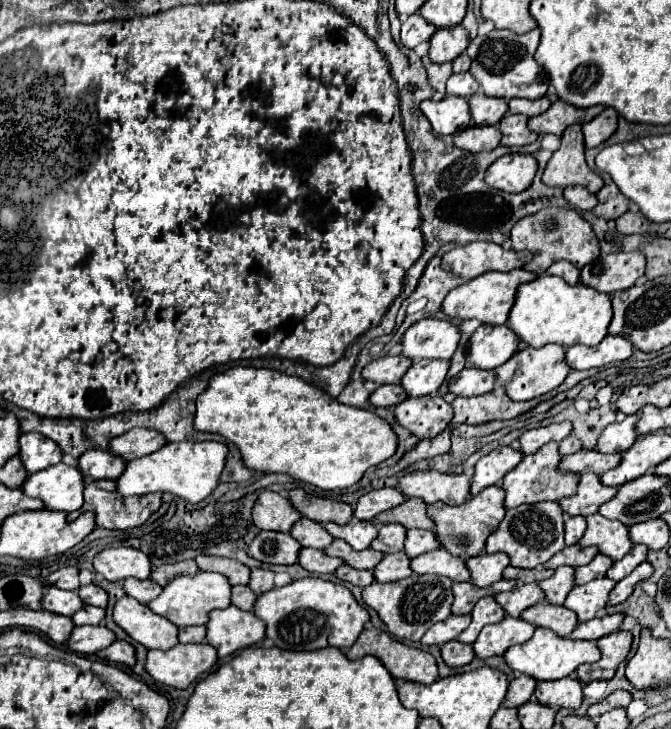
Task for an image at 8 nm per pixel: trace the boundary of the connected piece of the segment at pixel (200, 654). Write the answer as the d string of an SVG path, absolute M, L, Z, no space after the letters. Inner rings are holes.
M208 642L176 644L170 650L148 650L146 670L162 684L188 688L218 662L216 650Z

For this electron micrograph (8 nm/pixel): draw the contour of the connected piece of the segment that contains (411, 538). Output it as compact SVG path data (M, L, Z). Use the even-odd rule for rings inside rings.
M408 530L408 538L404 542L404 552L410 558L414 558L414 556L430 552L438 546L440 546L440 542L436 540L436 534L432 530Z

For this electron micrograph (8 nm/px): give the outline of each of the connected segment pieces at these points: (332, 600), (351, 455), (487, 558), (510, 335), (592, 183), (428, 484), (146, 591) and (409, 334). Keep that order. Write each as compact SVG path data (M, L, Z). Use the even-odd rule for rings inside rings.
M314 576L294 580L282 588L272 588L256 600L254 614L266 622L266 636L282 650L320 650L334 646L348 652L370 620L368 610L356 602L344 584Z
M232 366L226 372L214 374L208 388L196 398L194 430L224 436L240 450L244 466L254 472L286 474L322 490L342 490L358 484L370 466L380 464L396 452L396 434L390 424L374 412L338 404L334 398L328 398L326 392L314 388L302 378L286 376L268 368Z
M482 552L474 558L468 558L466 566L472 574L472 582L484 588L502 580L502 572L508 566L508 556L504 556L504 552L494 552L494 554Z
M478 326L478 330L470 338L466 362L474 368L494 370L496 366L510 360L510 356L518 350L518 336L506 326Z
M572 124L564 130L562 144L548 160L542 180L546 186L562 188L578 184L588 188L588 192L592 194L596 194L604 186L602 178L594 174L584 160L584 138L580 124Z
M436 470L408 472L400 478L398 488L408 498L422 498L426 504L444 502L450 506L460 506L470 498L472 478L466 474L444 474Z
M128 578L124 582L124 590L126 590L128 596L140 600L142 604L150 604L150 600L154 600L162 592L162 586L156 584L154 580L150 580L150 578L148 580L132 580L132 578Z
M424 318L412 324L402 336L402 356L410 360L432 358L432 360L450 360L460 340L460 330L446 322Z

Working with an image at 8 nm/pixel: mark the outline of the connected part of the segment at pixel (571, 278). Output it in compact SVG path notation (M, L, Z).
M556 262L556 264L552 264L548 270L546 270L548 274L552 274L552 276L560 276L560 278L564 278L568 284L578 284L578 280L580 280L580 270L574 266L574 264L570 264L570 262Z

